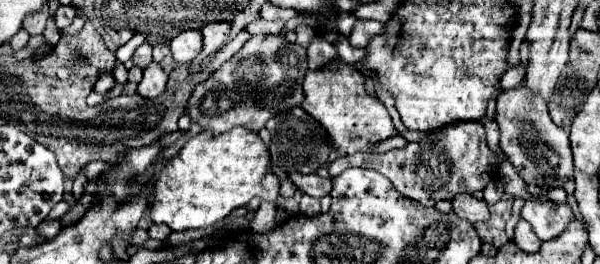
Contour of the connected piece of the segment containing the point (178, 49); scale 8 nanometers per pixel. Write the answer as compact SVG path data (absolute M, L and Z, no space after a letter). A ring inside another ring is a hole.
M197 29L181 31L171 41L171 53L177 63L191 63L203 51L203 35Z

